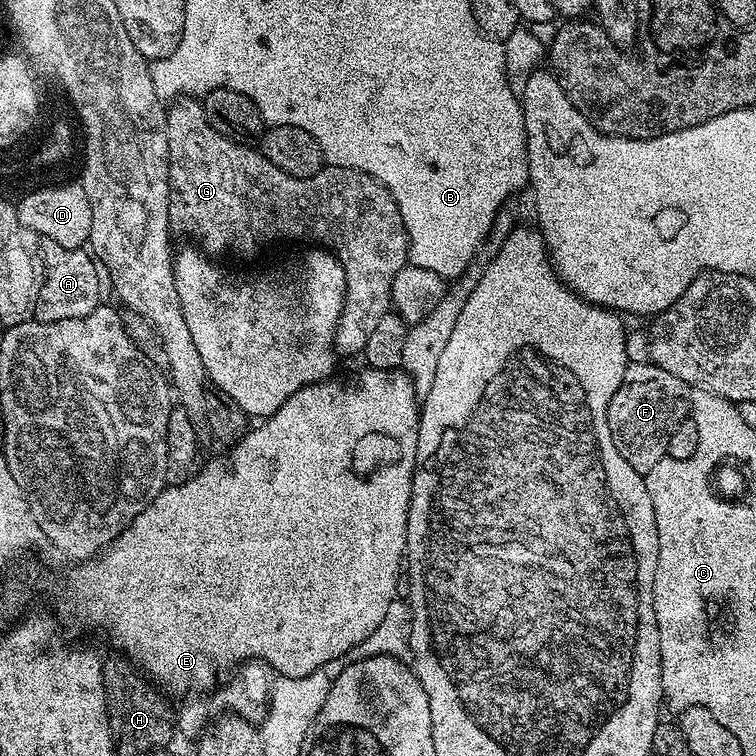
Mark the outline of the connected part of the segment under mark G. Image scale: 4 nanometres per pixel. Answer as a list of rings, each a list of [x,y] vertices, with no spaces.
[[[180,98],[175,101],[167,109],[168,114],[168,222],[173,229],[176,228],[180,232],[185,232],[189,236],[193,245],[199,246],[203,251],[207,252],[213,258],[220,258],[223,252],[233,252],[236,256],[252,256],[255,252],[263,250],[267,244],[272,244],[275,240],[312,240],[317,245],[323,246],[331,250],[338,259],[340,265],[344,267],[344,272],[348,276],[348,295],[344,302],[344,309],[340,315],[340,321],[336,327],[336,351],[341,357],[356,356],[359,357],[363,353],[366,342],[370,338],[374,326],[378,326],[378,318],[382,318],[390,311],[392,302],[392,283],[394,276],[398,274],[398,270],[402,270],[404,265],[409,263],[408,258],[408,235],[404,233],[404,223],[400,217],[398,206],[394,202],[394,198],[390,194],[390,190],[386,186],[382,186],[382,182],[378,182],[368,172],[359,172],[353,168],[334,168],[325,166],[320,169],[318,174],[314,174],[310,178],[294,178],[290,174],[286,174],[282,170],[278,170],[278,166],[274,166],[274,162],[270,162],[270,158],[266,158],[259,150],[259,147],[253,146],[248,142],[241,142],[223,132],[214,130],[214,126],[210,126],[210,122],[206,122],[204,117],[204,106],[199,99],[196,98]]]

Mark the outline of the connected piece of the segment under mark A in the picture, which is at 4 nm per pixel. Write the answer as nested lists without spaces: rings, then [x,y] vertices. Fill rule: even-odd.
[[[41,239],[40,253],[44,259],[44,285],[36,303],[34,319],[43,324],[62,322],[66,318],[82,318],[101,307],[102,272],[97,261],[84,248],[67,248],[58,246],[53,240]]]

